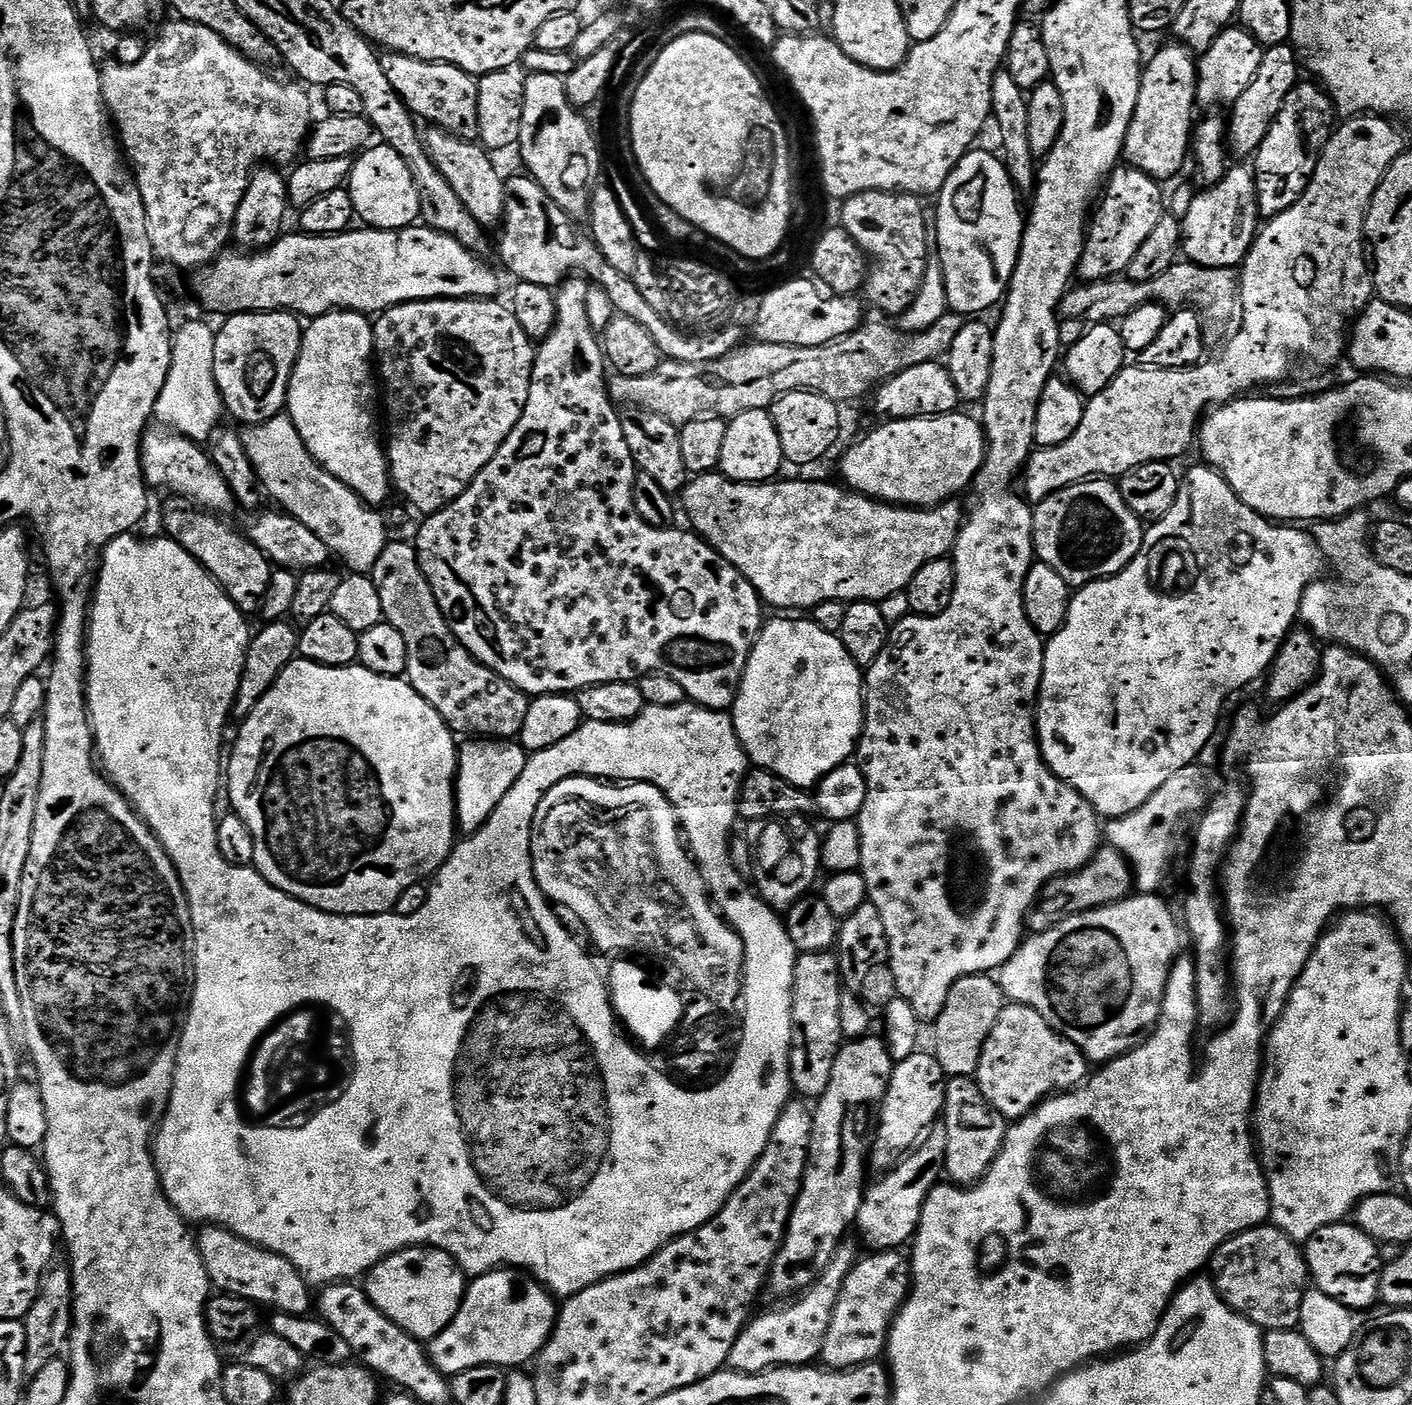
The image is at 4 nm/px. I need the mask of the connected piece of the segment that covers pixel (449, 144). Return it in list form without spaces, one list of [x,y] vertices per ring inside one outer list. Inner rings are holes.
[[[429,129],[424,136],[425,148],[428,151],[428,156],[438,166],[438,170],[450,182],[451,189],[454,190],[458,198],[462,199],[466,210],[486,230],[492,230],[504,219],[505,198],[507,196],[507,187],[503,175],[500,176],[495,164],[492,162],[493,157],[479,144],[473,141],[463,140],[458,136],[447,133],[443,129]]]

